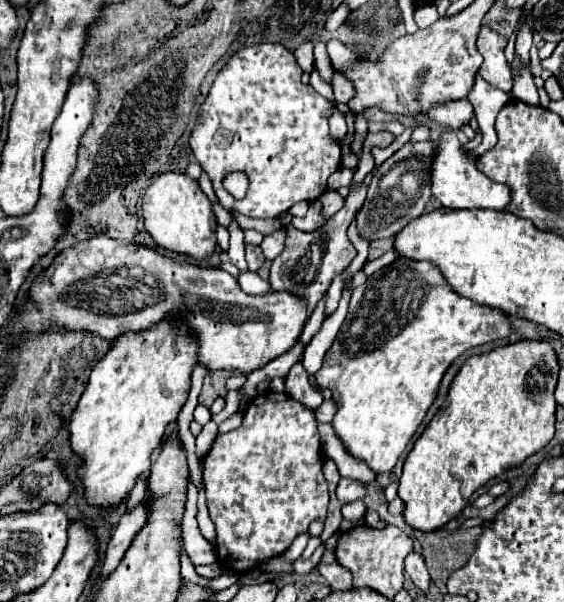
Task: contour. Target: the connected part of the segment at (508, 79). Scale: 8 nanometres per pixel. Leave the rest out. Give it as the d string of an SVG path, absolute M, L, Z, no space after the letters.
M488 27L480 29L478 51L484 57L484 63L478 73L490 85L508 93L514 85L514 77L512 77L512 69L508 65L508 59L504 55L504 47L506 47L506 39L502 35L498 35L496 31L492 31Z

